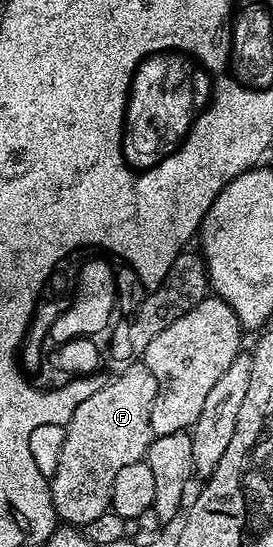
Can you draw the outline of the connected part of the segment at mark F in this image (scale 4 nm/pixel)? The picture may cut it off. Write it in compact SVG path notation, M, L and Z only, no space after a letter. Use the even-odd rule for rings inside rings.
M138 361L117 373L114 379L110 378L103 385L103 389L99 389L99 393L91 393L91 397L87 397L87 401L83 401L83 405L79 405L79 409L75 409L75 413L70 417L67 426L64 428L65 440L61 443L61 452L57 455L57 468L54 469L53 475L51 471L51 478L49 479L49 492L51 493L51 501L55 505L55 513L58 520L62 524L72 525L78 529L87 526L89 522L94 521L95 518L104 515L110 510L109 502L111 501L111 485L115 485L115 473L119 473L119 469L123 469L123 465L135 465L142 462L145 458L145 452L149 450L151 436L153 430L151 429L151 405L157 396L157 382L151 373L151 369L147 369L144 362Z

